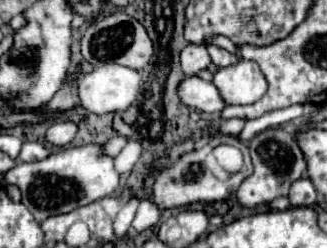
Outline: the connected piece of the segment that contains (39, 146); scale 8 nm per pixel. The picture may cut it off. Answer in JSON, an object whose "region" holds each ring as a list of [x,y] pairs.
{"region":[[[23,143],[23,149],[19,153],[19,161],[41,161],[49,155],[51,151],[43,143]]]}

